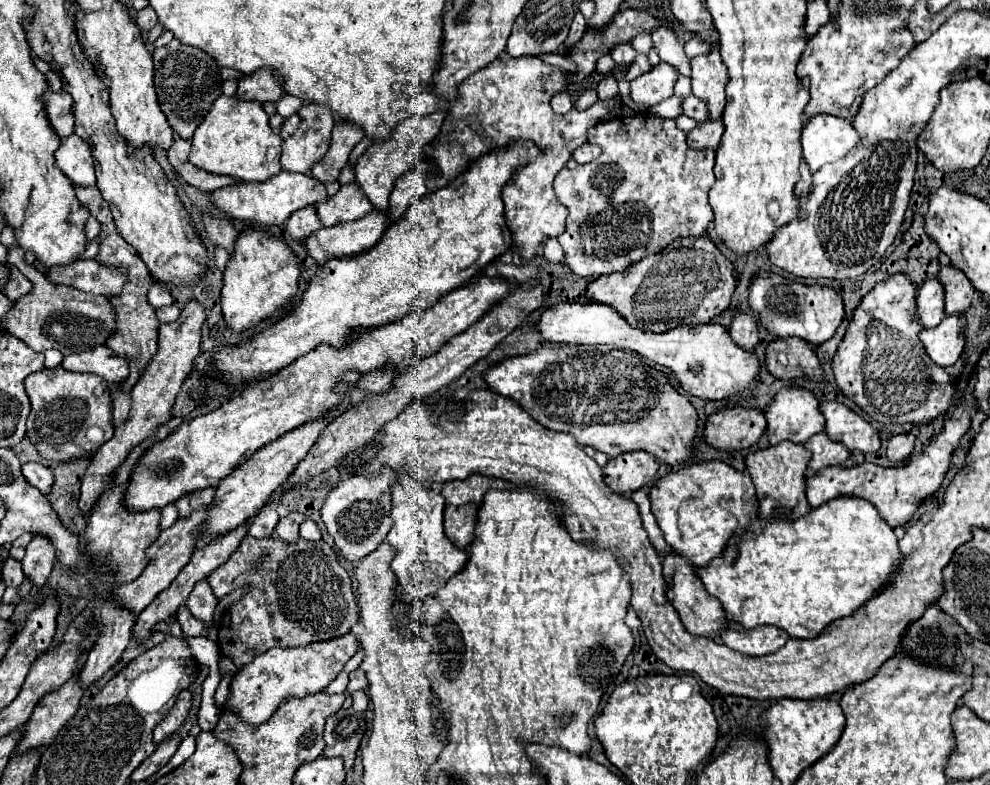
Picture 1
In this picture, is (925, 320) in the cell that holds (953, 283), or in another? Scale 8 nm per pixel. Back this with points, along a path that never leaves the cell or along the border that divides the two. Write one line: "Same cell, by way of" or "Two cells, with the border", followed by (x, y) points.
Two cells, with the border (937, 277), (939, 283), (943, 286), (943, 297), (945, 303), (944, 310), (947, 315)

